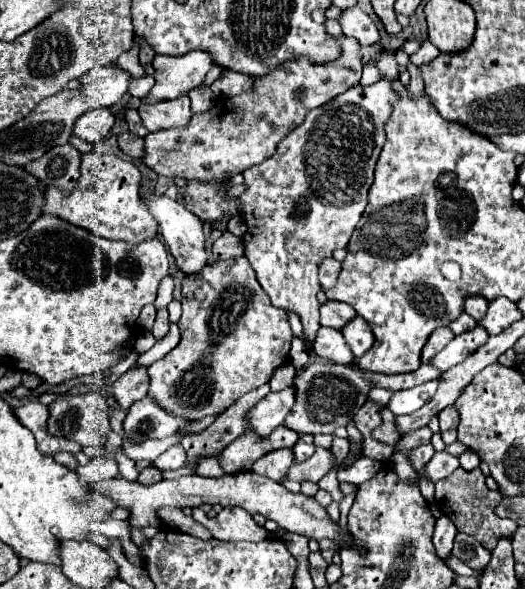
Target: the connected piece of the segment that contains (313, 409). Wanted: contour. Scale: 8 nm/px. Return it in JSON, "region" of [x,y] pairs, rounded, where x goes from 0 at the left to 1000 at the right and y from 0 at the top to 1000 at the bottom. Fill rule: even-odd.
{"region":[[[596,613],[562,640],[562,684],[550,698],[550,705],[543,708],[539,722],[566,732],[570,739],[634,735],[638,725],[669,718],[672,705],[699,681],[707,657],[710,657],[707,647],[699,647],[684,626]],[[653,694],[657,694],[657,701],[653,701]]]}

